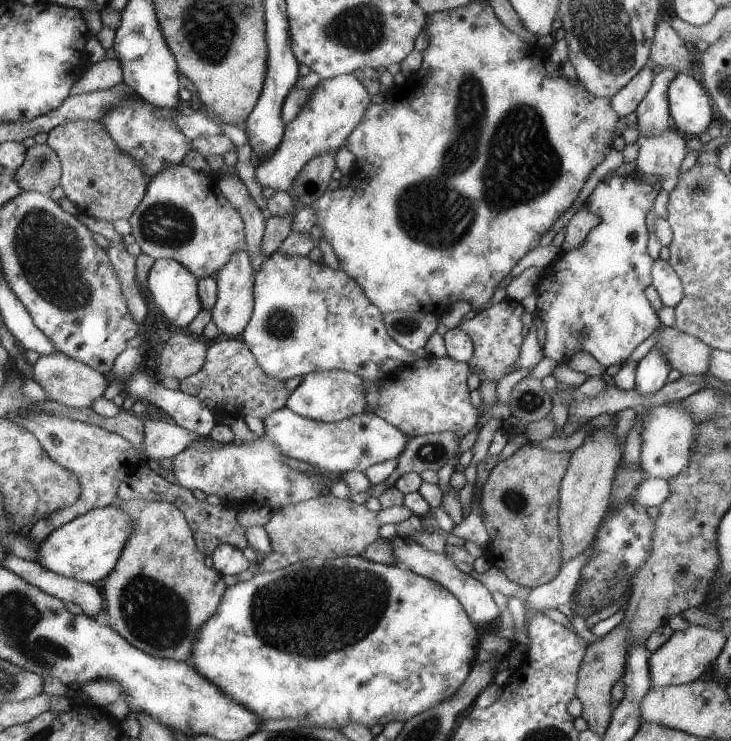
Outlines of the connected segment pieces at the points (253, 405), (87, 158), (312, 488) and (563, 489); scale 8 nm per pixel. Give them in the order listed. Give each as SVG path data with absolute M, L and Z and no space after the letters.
M225 336L217 338L206 348L203 366L187 378L182 378L178 390L197 397L214 412L216 418L249 414L262 419L285 407L290 395L283 381L267 376L267 373L259 368L258 361L248 345L239 338Z
M66 120L51 130L47 142L62 160L60 186L81 213L110 223L129 218L145 194L148 176L138 160L116 147L99 121Z
M257 437L247 443L234 438L215 448L183 449L172 456L171 472L180 487L190 491L197 488L206 495L213 494L235 511L265 505L273 513L288 504L315 498L324 489L314 477L283 464L284 457L281 449L266 437Z
M595 428L591 437L585 438L574 451L570 452L570 466L562 476L559 487L559 538L562 542L562 562L567 562L589 548L594 540L598 524L610 506L610 492L613 478L622 458L620 446L615 442L615 435L604 434Z

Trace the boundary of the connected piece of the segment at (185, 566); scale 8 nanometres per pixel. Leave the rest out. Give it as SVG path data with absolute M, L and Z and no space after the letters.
M116 497L112 503L134 518L134 532L115 568L103 579L105 622L141 652L184 661L193 651L202 624L218 606L225 584L215 570L203 564L189 522L173 503L155 499L121 501Z

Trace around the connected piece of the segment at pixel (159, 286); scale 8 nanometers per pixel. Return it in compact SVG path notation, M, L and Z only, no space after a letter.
M154 259L147 275L147 290L155 302L156 310L161 311L165 318L177 328L184 328L197 316L201 311L201 303L197 298L197 280L194 273L190 272L184 265L179 264L176 260Z

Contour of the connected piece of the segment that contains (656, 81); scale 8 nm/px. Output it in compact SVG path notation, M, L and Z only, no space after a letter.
M673 67L658 68L653 75L650 89L635 107L636 128L642 137L657 136L674 131L674 122L668 111L667 85L679 72Z

